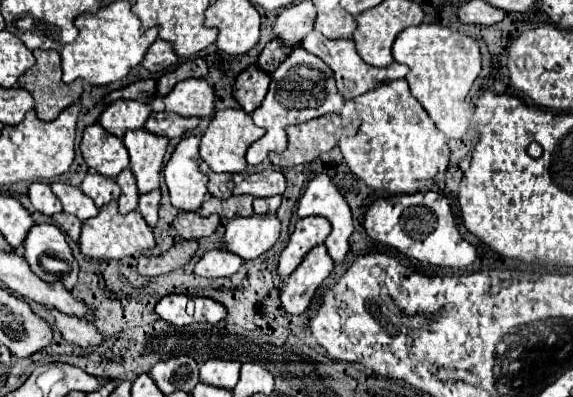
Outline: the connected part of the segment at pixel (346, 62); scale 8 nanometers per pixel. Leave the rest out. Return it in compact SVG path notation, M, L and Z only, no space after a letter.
M312 31L302 41L302 45L306 45L306 51L318 55L334 71L338 91L344 99L354 99L370 91L370 87L376 87L376 83L380 83L380 73L386 73L378 67L366 65L356 53L352 39L332 41L324 39L322 33Z

